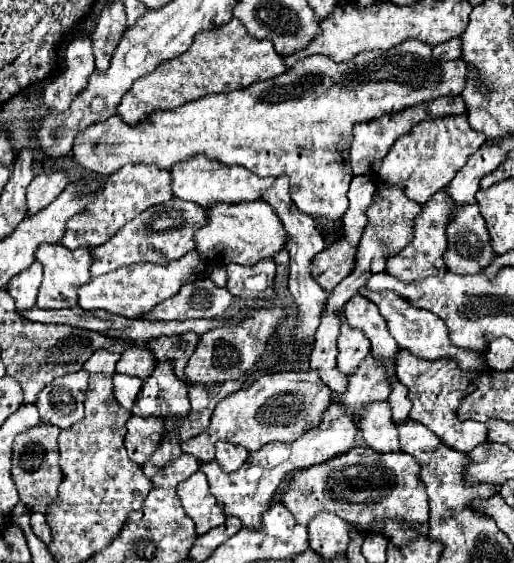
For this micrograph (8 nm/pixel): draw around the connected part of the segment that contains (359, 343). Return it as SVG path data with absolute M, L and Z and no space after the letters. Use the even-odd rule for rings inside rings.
M346 321L340 325L340 335L338 335L338 369L346 375L354 373L362 359L370 353L370 343L368 337L360 331L350 327Z

